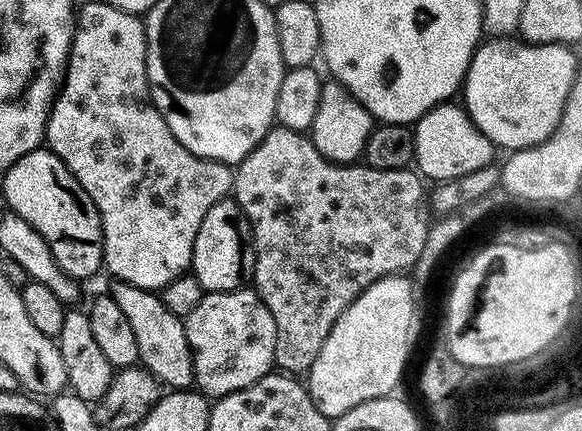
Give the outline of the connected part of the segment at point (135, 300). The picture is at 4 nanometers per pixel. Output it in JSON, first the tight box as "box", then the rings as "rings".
{"box":[107,282,194,389],"rings":[[[110,282],[107,293],[119,305],[120,311],[127,316],[127,322],[135,333],[137,358],[140,366],[157,379],[165,389],[189,389],[194,386],[193,354],[187,341],[185,319],[171,313],[167,305],[163,305],[160,294],[147,289],[139,289],[130,283]]]}

